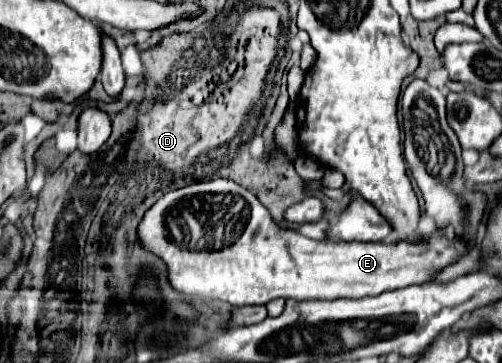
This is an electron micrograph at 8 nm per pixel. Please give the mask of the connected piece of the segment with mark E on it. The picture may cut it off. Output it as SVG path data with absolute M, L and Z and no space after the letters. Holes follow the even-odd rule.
M227 178L193 182L183 188L163 194L145 214L139 224L139 240L145 250L161 256L169 268L169 282L175 290L187 296L217 298L233 306L267 304L275 298L293 300L335 300L335 298L365 298L379 296L389 290L399 290L411 284L435 280L447 266L465 256L465 240L437 232L415 242L331 242L313 240L297 230L279 228L267 208L243 186ZM191 216L203 226L203 232L191 230Z

